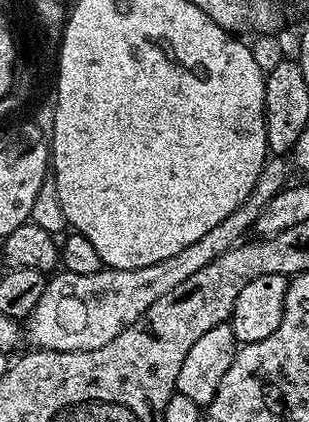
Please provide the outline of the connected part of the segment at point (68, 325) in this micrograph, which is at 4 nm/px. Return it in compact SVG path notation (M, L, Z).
M263 185L263 189L259 189L259 193L254 195L255 197L249 195L251 205L241 203L238 211L229 215L221 223L217 223L217 227L213 227L209 235L185 247L185 251L177 251L177 255L169 259L161 259L161 263L153 263L149 267L140 269L104 267L93 275L56 272L48 280L45 291L41 295L41 303L37 303L37 307L33 307L31 316L26 318L26 340L28 337L35 349L53 351L89 351L97 347L105 347L109 339L117 339L117 335L121 335L125 327L129 327L142 313L149 311L149 307L157 303L161 295L169 295L169 291L185 283L189 275L197 275L201 267L213 263L213 259L235 248L237 243L248 236L247 221L255 217L255 209L259 209L259 201L267 197L267 185Z

